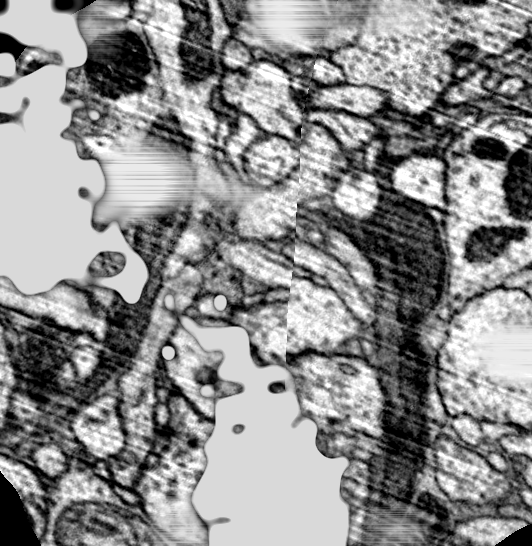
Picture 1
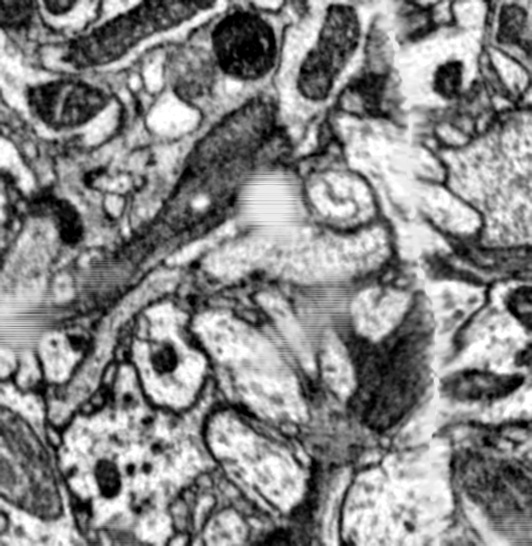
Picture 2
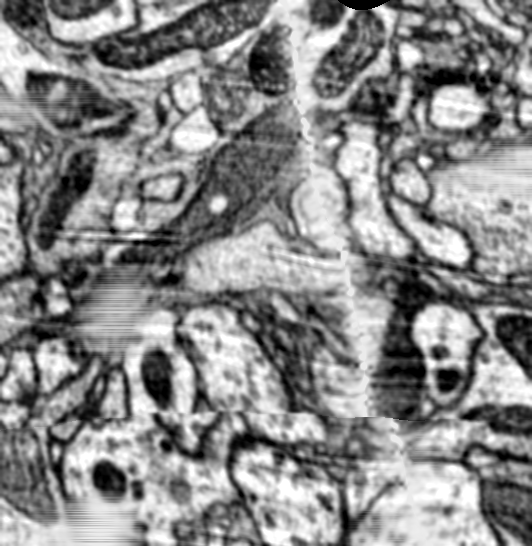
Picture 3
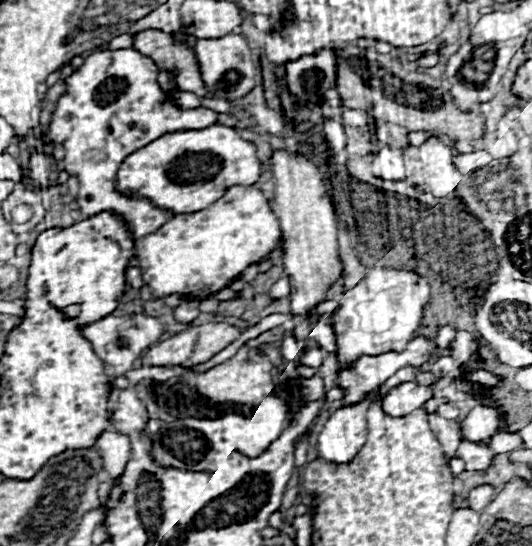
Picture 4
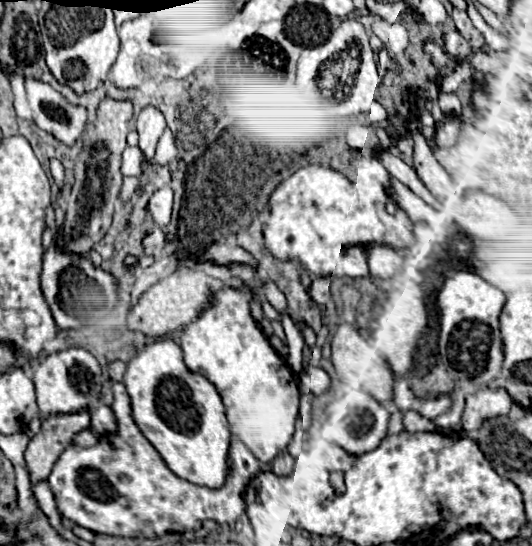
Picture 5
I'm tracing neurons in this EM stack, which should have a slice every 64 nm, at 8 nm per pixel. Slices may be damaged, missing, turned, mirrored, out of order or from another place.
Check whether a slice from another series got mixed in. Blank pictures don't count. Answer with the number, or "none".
none

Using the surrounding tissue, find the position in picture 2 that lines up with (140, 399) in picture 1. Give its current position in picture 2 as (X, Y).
(101, 346)

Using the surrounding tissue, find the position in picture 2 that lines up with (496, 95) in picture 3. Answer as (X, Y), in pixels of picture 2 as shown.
(479, 59)

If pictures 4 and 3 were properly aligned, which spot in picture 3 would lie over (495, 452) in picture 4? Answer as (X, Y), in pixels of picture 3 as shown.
(491, 99)

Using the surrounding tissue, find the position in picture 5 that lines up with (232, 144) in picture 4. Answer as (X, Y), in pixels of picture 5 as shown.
(144, 365)

